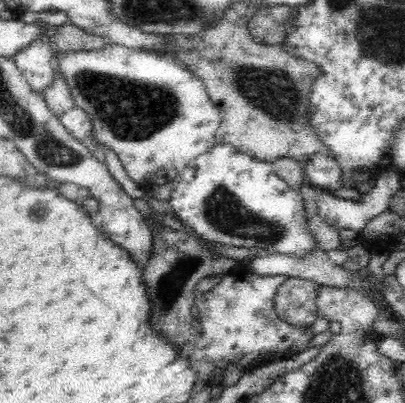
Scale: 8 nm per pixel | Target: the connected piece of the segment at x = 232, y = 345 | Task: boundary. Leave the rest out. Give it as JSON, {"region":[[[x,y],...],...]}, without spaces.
{"region":[[[243,261],[233,267],[218,286],[206,294],[195,294],[195,304],[202,320],[202,336],[194,346],[182,352],[190,364],[206,360],[208,368],[224,368],[226,362],[236,362],[239,366],[254,368],[260,362],[270,363],[270,346],[272,350],[304,350],[312,334],[304,334],[304,328],[292,328],[276,314],[274,298],[279,286],[287,280],[284,275],[257,275],[244,267]]]}

